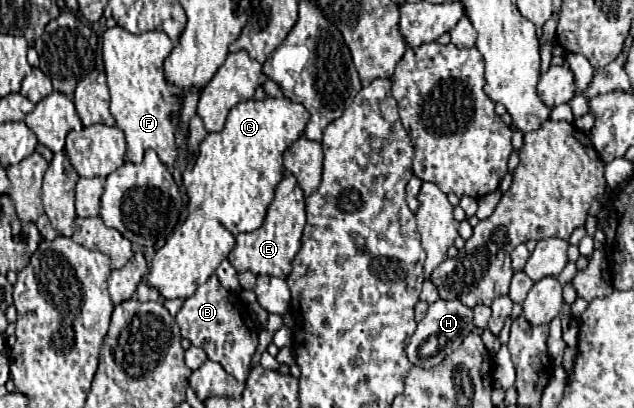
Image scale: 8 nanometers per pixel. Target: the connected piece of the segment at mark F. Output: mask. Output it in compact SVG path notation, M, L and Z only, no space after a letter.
M123 27L103 33L103 63L111 93L111 113L127 139L127 159L141 163L145 149L153 149L159 159L171 167L179 157L175 133L183 109L183 89L165 79L163 63L173 51L173 41L163 31L133 35Z

